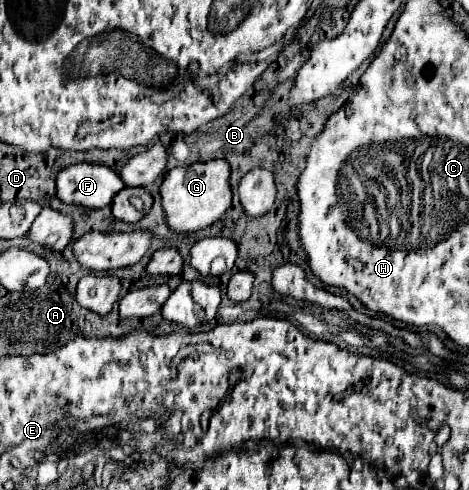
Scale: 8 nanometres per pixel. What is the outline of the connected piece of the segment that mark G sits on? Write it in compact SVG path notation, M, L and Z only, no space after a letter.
M220 159L208 163L194 163L188 167L176 167L168 171L164 183L160 185L160 203L170 231L192 233L216 223L224 215L224 209L228 209L232 203L228 179L230 167L226 161Z

